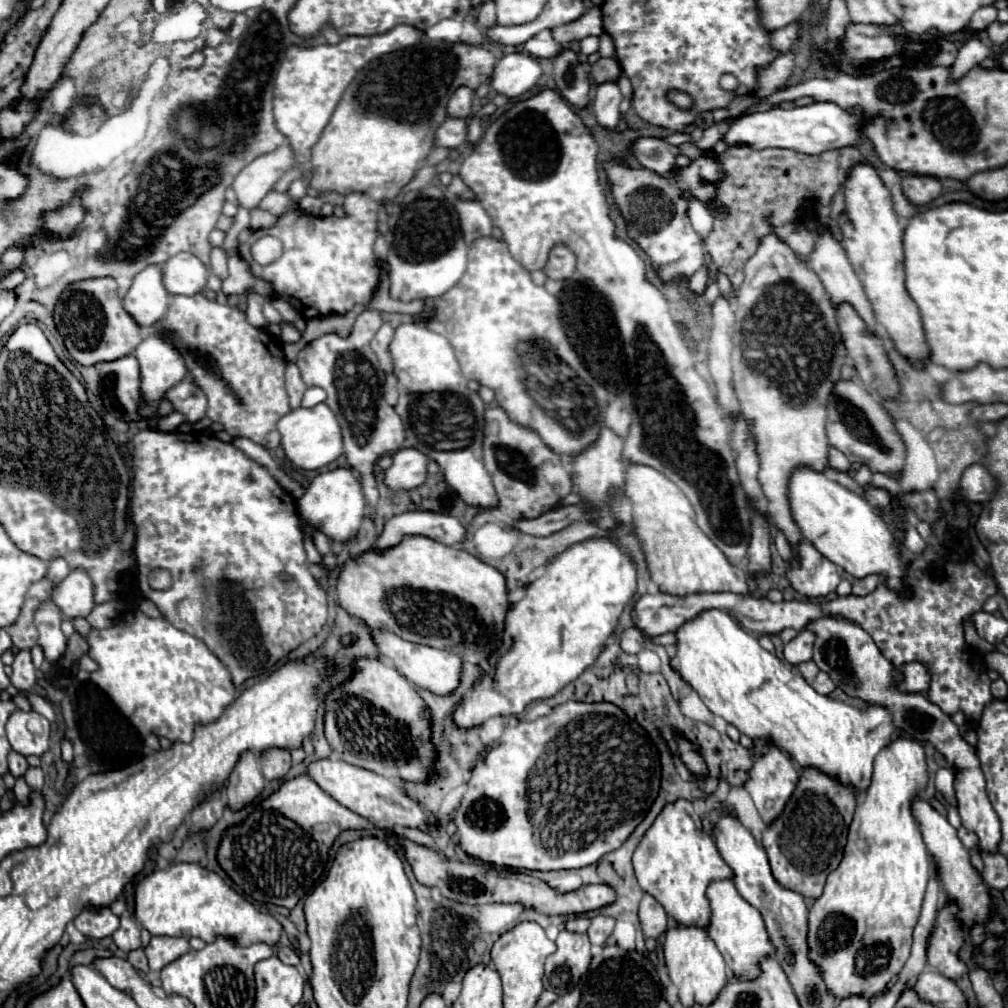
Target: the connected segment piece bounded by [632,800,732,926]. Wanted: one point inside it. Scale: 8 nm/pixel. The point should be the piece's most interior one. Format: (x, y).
(675, 862)

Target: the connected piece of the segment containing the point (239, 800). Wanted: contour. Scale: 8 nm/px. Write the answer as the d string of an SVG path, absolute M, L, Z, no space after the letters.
M248 750L240 754L240 760L236 762L234 770L230 772L226 780L226 796L228 806L232 810L242 808L244 804L252 802L264 788L264 776L260 772L258 756Z

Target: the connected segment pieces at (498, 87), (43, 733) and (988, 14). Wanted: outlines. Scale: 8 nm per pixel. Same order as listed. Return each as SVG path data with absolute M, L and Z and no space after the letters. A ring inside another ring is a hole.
M514 52L514 54L502 56L496 62L490 78L490 86L506 98L516 98L528 92L530 88L534 88L540 74L542 70L530 54Z
M16 708L8 718L6 734L12 744L12 750L16 750L18 754L42 756L48 750L48 742L50 742L50 722L34 710L24 712ZM32 722L38 722L40 730L34 730Z
M984 6L984 8L980 8L980 10L972 16L970 28L972 28L972 30L982 32L988 24L992 24L992 22L996 20L996 16L998 16L998 10L996 10L994 6Z

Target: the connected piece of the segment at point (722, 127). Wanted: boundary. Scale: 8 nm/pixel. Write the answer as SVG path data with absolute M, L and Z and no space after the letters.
M722 120L722 122L712 124L710 128L704 130L702 138L694 140L694 146L698 146L698 148L710 148L710 146L714 146L722 138L722 134L726 132L726 128L728 128L728 120Z

